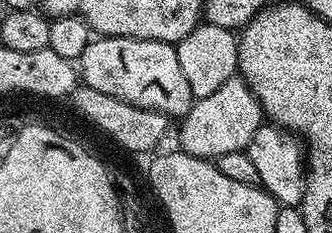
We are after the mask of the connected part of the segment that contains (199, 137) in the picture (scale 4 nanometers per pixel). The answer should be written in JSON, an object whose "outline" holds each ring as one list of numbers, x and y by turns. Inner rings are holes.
{"outline":[[235,76,221,85,211,96,203,96,194,101,193,107,187,111,184,118,180,119,181,146,186,154,206,160,221,160,228,154,237,154,248,151,251,136,263,124,261,106,257,97,245,79]]}

